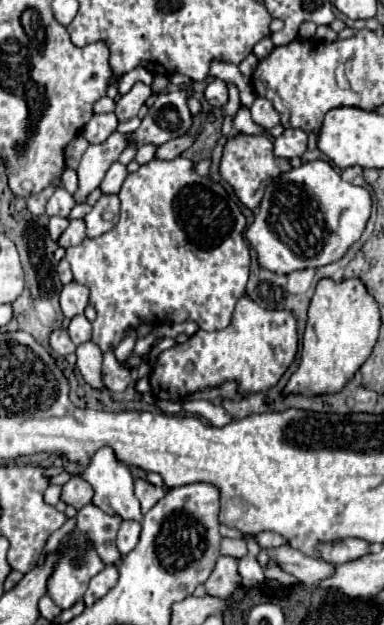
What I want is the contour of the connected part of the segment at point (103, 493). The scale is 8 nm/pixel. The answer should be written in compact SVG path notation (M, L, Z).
M102 447L90 461L90 465L84 469L82 479L86 479L92 489L94 489L94 499L92 503L102 509L108 515L118 515L122 519L134 519L134 521L142 521L142 513L140 513L140 503L134 497L134 479L130 469L120 463L114 455L114 451L110 447Z

